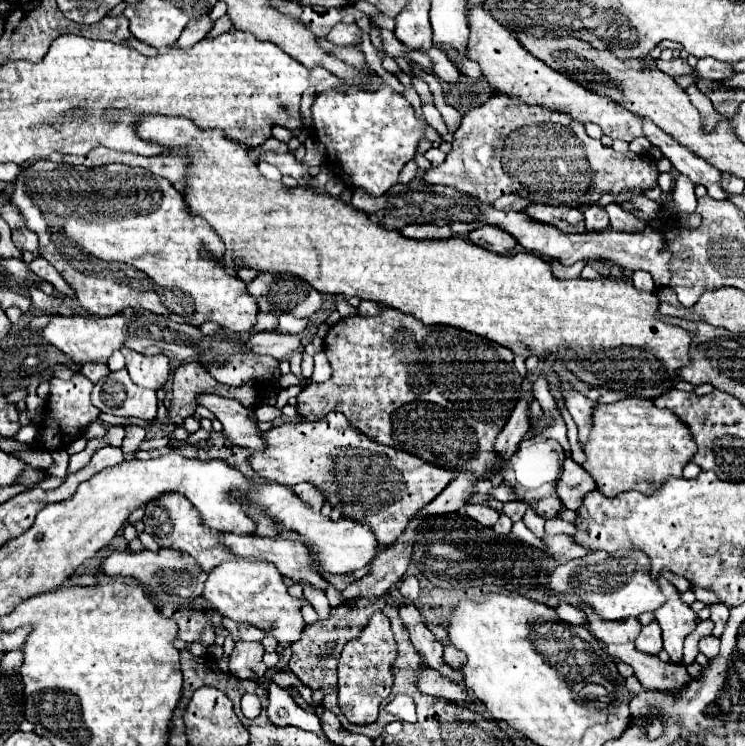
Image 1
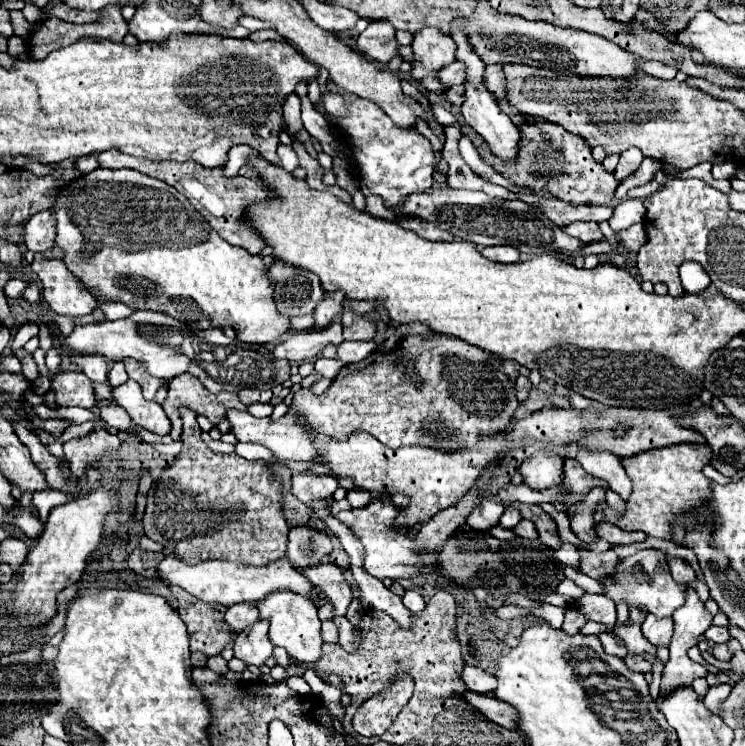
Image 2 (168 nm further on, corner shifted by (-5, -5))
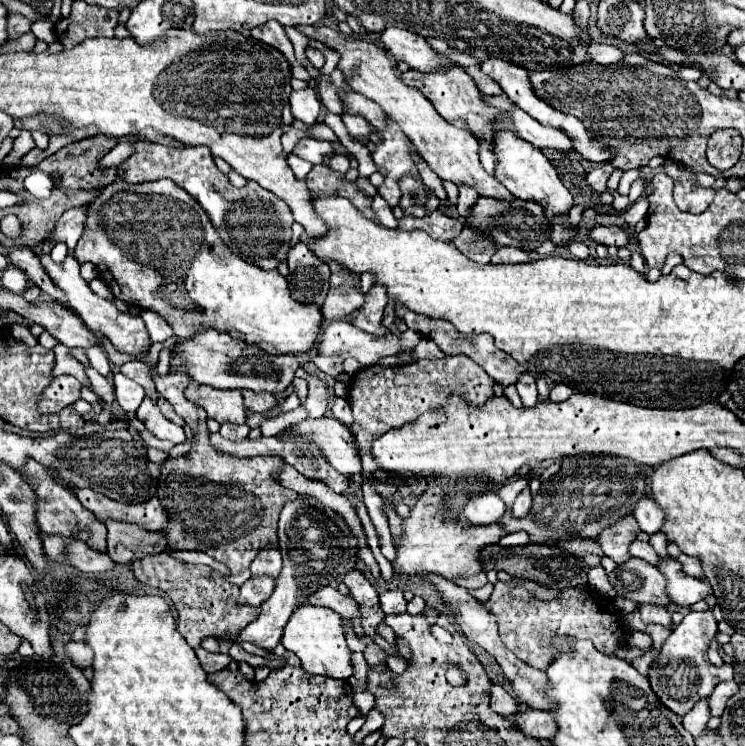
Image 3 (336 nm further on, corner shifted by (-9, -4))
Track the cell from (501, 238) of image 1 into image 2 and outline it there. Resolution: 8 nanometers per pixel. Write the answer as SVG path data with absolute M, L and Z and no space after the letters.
M485 246L481 248L481 254L493 262L503 262L503 264L513 264L519 260L519 252L513 246Z

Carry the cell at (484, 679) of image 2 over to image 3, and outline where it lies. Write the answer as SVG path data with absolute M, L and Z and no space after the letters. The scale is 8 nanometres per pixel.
M497 683L491 685L491 709L503 717L511 717L519 713L519 703Z

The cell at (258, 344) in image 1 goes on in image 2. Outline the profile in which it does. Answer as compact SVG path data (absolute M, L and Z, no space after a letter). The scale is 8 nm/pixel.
M333 322L331 326L327 326L327 328L323 328L323 330L295 332L295 334L291 334L289 340L283 340L283 342L275 344L273 356L285 358L285 360L289 360L289 362L303 362L303 360L317 358L319 352L321 352L329 342L331 342L331 344L337 344L337 346L343 342L341 322Z

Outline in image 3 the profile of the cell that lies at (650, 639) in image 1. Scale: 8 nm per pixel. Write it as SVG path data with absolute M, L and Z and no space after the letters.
M645 603L645 605L641 605L639 613L641 613L641 619L643 619L645 623L659 623L659 625L665 625L665 627L673 627L673 623L671 623L671 613L667 611L667 607Z

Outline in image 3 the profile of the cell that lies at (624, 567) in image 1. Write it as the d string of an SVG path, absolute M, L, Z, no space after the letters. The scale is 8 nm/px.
M663 559L659 571L667 579L667 593L675 605L693 605L713 595L709 581L685 575L681 571L681 563L675 559L667 559L667 561Z

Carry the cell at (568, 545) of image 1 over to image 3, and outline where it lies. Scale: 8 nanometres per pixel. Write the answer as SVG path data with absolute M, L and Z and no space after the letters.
M631 557L627 563L619 565L613 573L609 573L609 581L621 597L631 599L639 605L671 603L665 595L665 577L657 571L657 567L649 565L643 559Z

